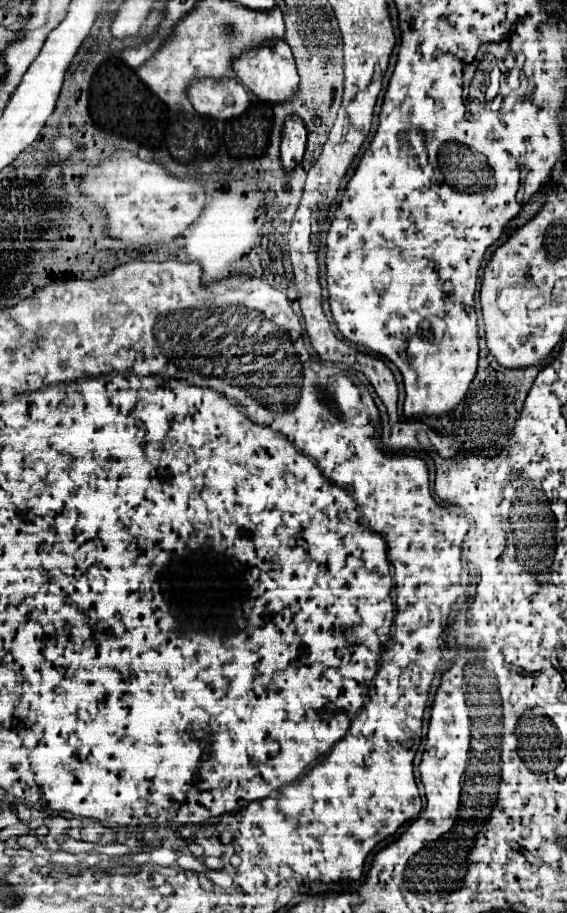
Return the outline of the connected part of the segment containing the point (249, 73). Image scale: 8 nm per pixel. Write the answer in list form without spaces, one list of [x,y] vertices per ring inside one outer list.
[[[285,41],[273,43],[273,45],[261,45],[255,51],[249,51],[247,55],[241,55],[235,61],[235,73],[241,79],[245,87],[251,89],[251,93],[267,103],[285,103],[299,91],[299,73],[295,67],[295,59],[291,53],[291,47]]]

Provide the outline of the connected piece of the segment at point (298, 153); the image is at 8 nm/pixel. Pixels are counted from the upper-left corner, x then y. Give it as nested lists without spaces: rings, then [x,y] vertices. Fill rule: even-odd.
[[[291,121],[285,123],[283,127],[283,141],[281,141],[281,165],[285,171],[293,171],[301,159],[303,159],[303,151],[305,151],[305,141],[307,141],[307,133],[305,133],[305,125],[301,125],[301,121]]]

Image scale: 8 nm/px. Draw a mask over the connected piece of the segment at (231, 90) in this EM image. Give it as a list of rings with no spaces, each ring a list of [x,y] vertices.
[[[235,79],[195,81],[189,87],[189,101],[199,115],[209,115],[219,121],[241,117],[251,103],[249,93]]]

